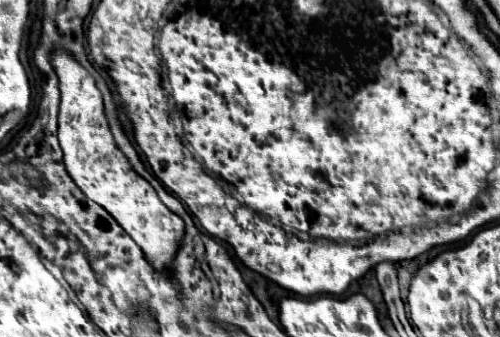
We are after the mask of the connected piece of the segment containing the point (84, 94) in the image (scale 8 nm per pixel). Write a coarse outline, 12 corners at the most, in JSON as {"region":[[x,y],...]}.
{"region":[[54,52],[76,186],[164,272],[184,236],[116,146],[92,74]]}

